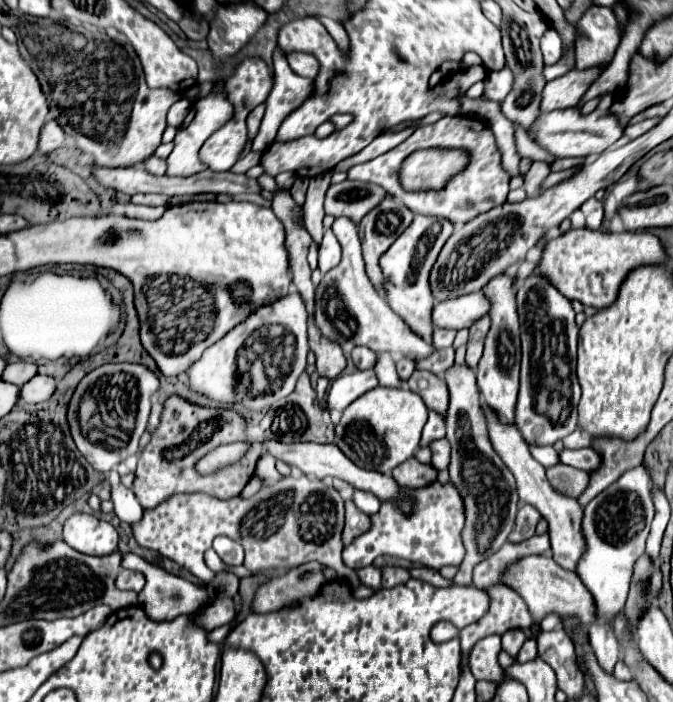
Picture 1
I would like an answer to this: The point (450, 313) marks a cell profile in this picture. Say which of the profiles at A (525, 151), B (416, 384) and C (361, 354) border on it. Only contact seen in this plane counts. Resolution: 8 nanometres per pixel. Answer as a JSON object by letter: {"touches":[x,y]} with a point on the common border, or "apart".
{"A":"apart","B":"apart","C":"apart"}

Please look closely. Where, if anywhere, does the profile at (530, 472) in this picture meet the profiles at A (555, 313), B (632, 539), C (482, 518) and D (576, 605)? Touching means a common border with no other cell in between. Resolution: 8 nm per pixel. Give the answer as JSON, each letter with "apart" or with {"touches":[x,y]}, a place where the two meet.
{"A":{"touches":[521,435]},"B":{"touches":[583,538]},"C":{"touches":[498,454]},"D":{"touches":[560,565]}}

